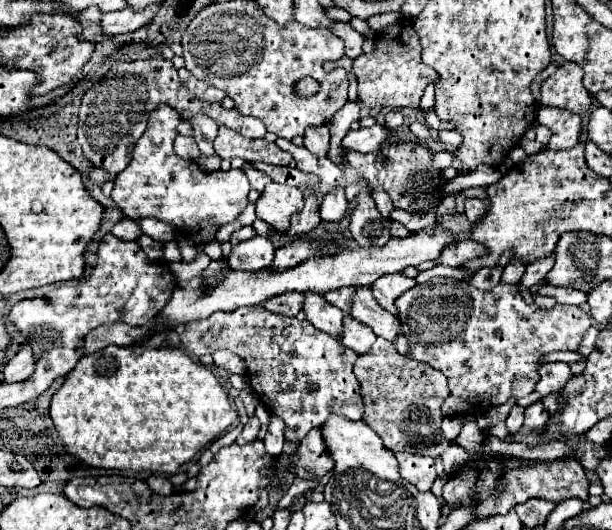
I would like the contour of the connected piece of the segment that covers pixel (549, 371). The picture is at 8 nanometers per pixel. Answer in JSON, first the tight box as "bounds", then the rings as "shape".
{"bounds":[518,362,572,406],"shape":[[[554,362],[554,364],[540,366],[540,380],[538,380],[534,392],[520,398],[518,406],[530,406],[538,398],[544,398],[546,394],[558,394],[570,378],[572,378],[572,372],[566,362]]]}

